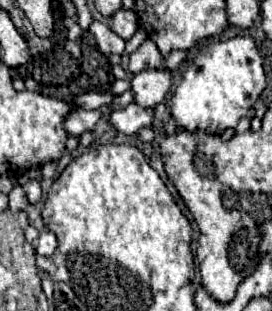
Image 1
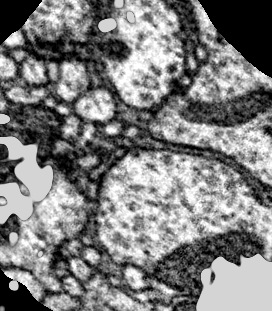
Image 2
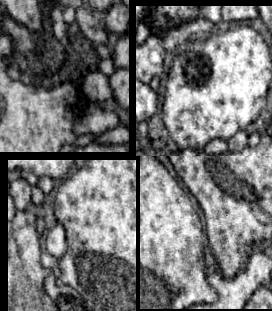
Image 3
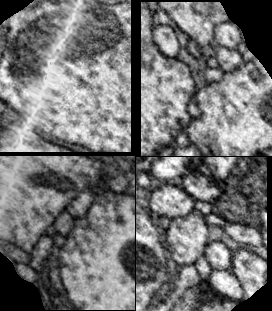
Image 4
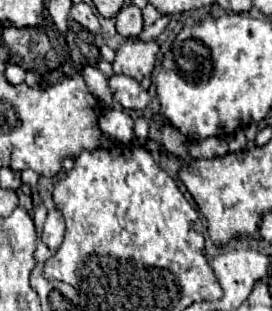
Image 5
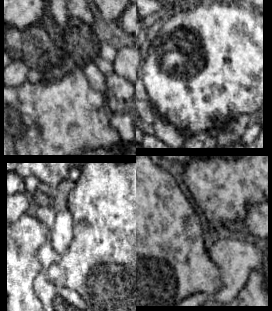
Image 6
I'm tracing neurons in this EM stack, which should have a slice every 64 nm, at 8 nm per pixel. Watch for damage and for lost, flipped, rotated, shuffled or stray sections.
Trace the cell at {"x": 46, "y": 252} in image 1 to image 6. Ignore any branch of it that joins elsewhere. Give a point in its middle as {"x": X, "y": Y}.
{"x": 61, "y": 235}

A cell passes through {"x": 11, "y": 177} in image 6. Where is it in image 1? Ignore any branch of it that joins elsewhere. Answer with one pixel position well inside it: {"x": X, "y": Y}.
{"x": 19, "y": 202}

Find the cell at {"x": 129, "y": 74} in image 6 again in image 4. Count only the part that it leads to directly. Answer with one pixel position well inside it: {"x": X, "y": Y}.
{"x": 186, "y": 239}

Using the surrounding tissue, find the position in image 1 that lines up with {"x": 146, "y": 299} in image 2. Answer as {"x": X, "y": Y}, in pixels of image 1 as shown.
{"x": 41, "y": 263}

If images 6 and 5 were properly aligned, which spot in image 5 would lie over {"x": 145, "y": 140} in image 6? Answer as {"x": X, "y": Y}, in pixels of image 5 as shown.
{"x": 155, "y": 148}

